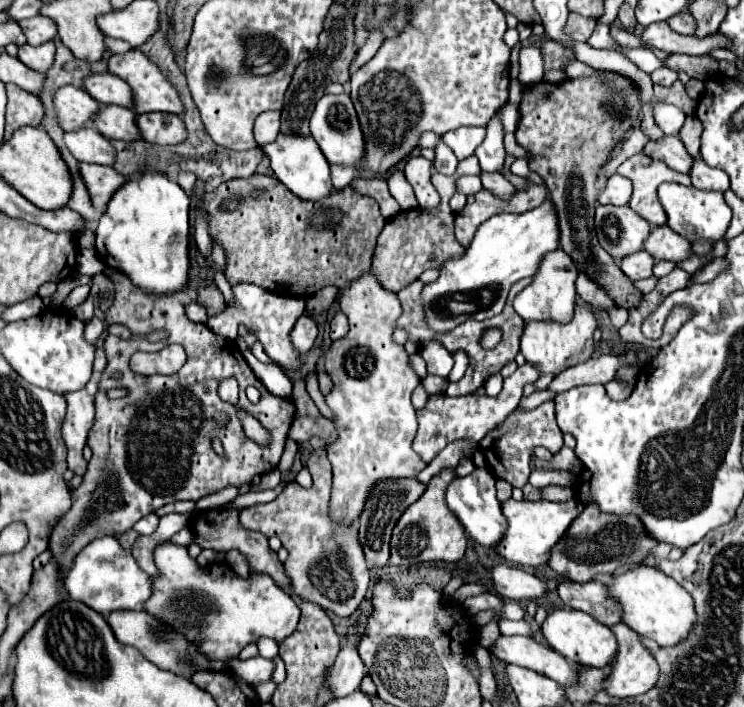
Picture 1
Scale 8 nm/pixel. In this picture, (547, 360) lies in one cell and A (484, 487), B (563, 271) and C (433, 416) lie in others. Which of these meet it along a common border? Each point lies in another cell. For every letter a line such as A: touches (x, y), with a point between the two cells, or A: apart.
A: apart
B: touches (556, 320)
C: touches (535, 366)

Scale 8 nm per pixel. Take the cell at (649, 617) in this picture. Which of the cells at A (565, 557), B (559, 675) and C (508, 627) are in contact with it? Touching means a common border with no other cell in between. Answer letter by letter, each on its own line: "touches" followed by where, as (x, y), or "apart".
A: touches (626, 568)
B: apart
C: apart

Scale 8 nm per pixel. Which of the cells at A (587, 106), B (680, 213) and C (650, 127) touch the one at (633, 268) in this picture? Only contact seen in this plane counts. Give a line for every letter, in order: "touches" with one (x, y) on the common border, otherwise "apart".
A: touches (624, 274)
B: apart
C: apart

